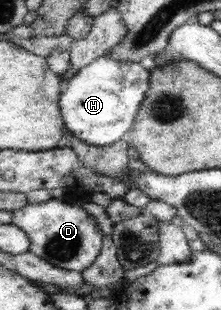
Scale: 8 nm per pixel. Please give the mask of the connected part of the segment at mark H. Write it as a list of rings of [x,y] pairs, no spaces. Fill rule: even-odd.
[[[110,53],[95,58],[89,65],[82,66],[82,69],[79,69],[62,88],[59,97],[59,108],[65,127],[78,139],[90,145],[110,145],[115,141],[122,140],[135,122],[142,101],[146,97],[150,78],[150,70],[142,67],[140,62],[118,60],[118,58],[110,56]]]

